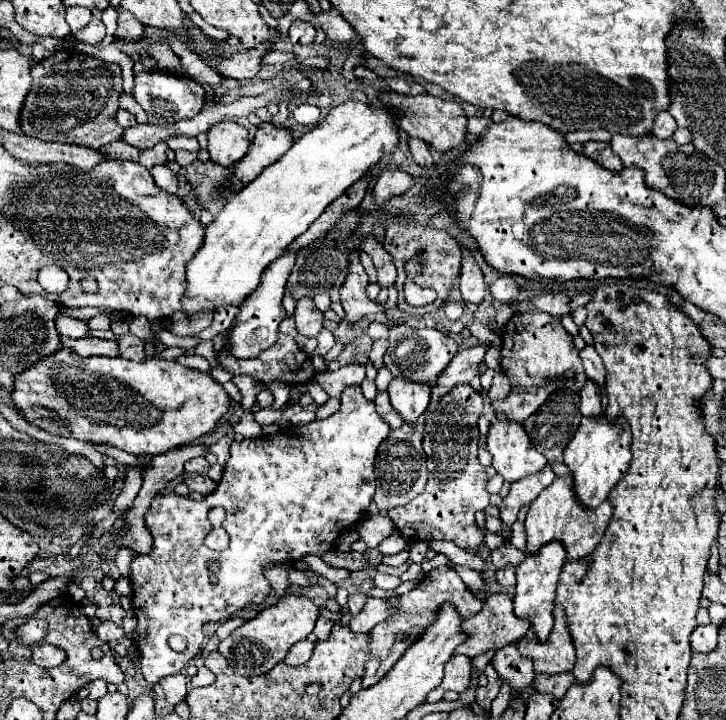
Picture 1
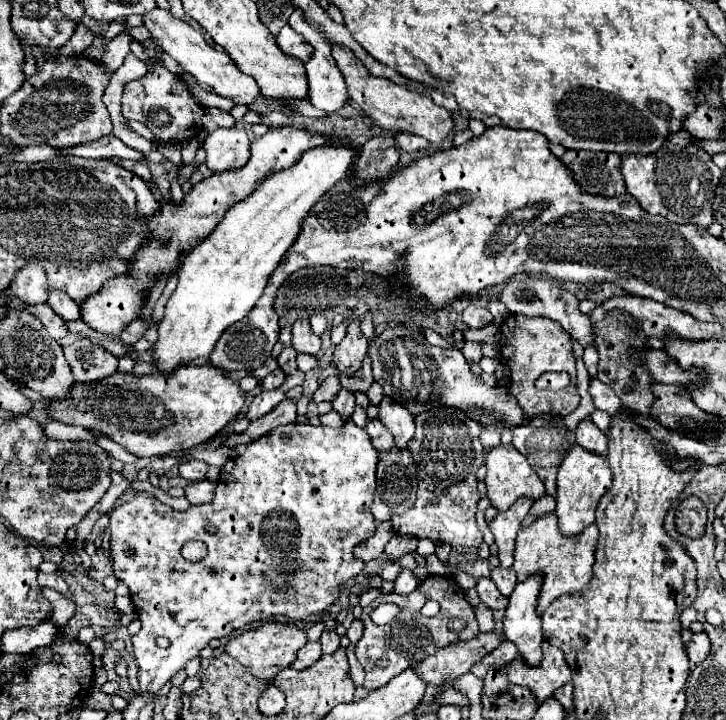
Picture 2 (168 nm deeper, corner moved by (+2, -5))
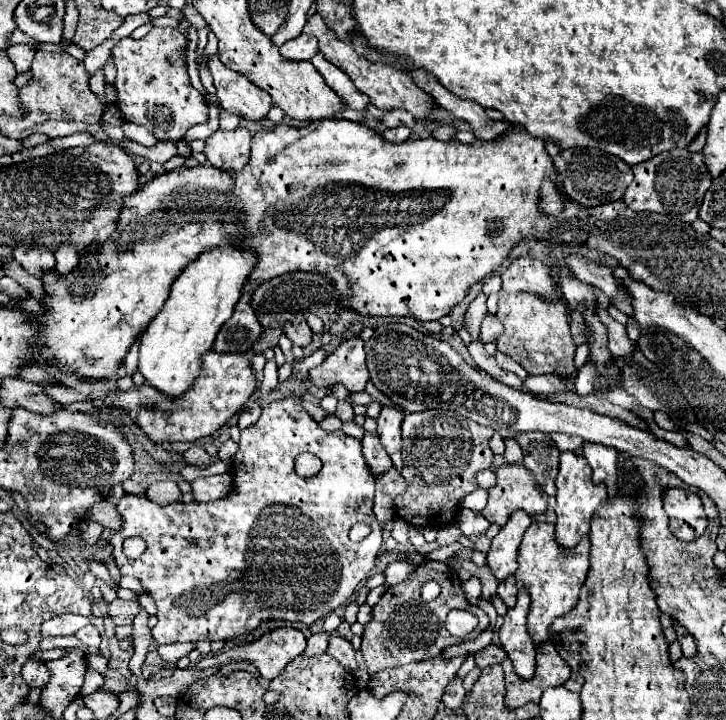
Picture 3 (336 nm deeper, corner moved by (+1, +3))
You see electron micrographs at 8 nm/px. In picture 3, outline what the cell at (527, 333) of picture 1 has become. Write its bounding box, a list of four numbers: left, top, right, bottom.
[497,290,575,378]

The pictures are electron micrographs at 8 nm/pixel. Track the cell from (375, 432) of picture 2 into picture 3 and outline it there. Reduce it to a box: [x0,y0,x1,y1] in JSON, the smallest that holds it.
[361,434,391,478]

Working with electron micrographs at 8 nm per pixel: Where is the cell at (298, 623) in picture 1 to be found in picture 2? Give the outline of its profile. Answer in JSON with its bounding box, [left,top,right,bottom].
[224,622,308,682]

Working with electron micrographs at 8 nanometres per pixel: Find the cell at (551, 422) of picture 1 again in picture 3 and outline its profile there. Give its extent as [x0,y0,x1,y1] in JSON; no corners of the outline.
[517,432,559,496]

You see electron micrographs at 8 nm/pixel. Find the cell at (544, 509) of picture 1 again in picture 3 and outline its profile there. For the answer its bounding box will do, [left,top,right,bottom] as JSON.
[515,522,589,646]

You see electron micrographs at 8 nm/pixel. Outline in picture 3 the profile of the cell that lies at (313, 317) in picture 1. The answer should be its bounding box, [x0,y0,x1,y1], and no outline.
[283,320,313,346]

